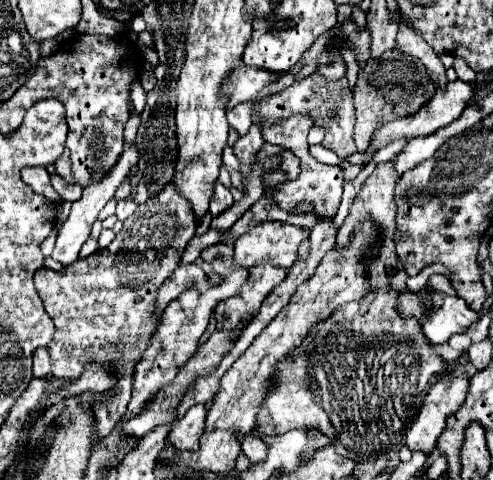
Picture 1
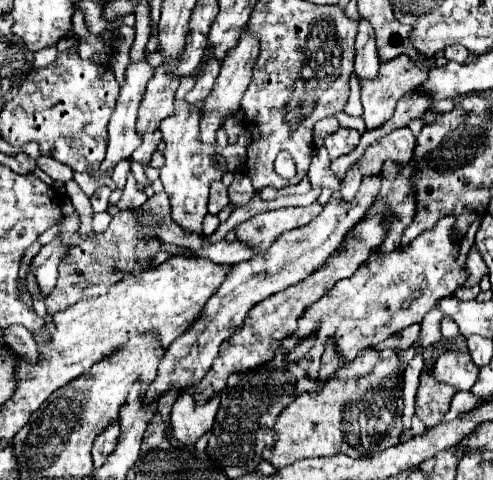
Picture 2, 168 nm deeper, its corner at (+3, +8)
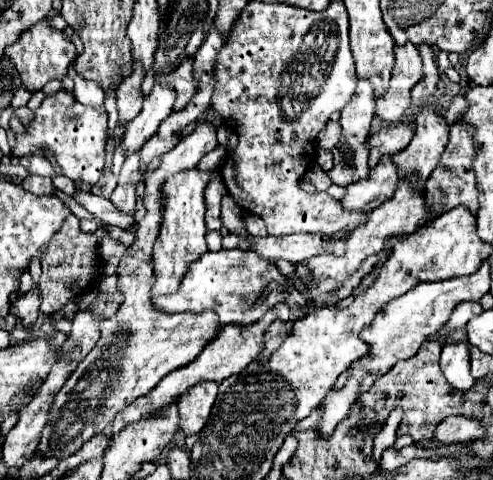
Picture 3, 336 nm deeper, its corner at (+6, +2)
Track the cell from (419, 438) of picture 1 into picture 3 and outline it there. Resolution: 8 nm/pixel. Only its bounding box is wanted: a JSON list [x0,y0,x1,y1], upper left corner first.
[441,342,475,390]

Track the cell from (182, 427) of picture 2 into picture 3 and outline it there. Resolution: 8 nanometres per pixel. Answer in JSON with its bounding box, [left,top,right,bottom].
[179,382,217,436]

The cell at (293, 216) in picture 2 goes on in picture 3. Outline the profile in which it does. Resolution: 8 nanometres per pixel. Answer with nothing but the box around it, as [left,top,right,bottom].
[211,2,367,236]

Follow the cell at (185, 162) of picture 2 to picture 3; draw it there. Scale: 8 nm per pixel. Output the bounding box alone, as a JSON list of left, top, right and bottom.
[151,170,213,296]

